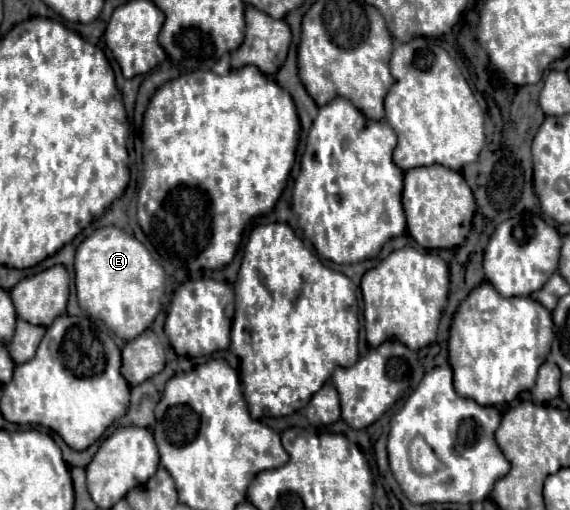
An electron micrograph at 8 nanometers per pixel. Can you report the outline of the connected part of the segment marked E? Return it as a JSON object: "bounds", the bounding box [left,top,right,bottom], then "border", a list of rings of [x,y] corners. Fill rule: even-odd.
{"bounds":[76,227,164,339],"border":[[[102,227],[86,237],[76,251],[76,291],[80,307],[94,319],[102,321],[120,339],[134,339],[146,331],[160,311],[160,293],[164,295],[164,269],[152,259],[148,249],[134,237],[118,227]]]}

